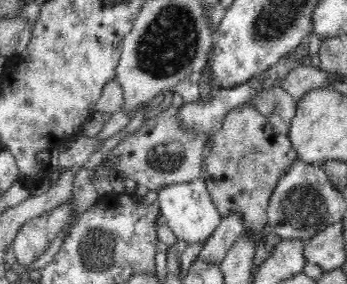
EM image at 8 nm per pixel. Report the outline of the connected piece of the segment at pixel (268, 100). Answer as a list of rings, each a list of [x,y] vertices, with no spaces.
[[[281,87],[262,88],[250,103],[258,108],[262,115],[271,123],[272,128],[288,136],[290,125],[296,115],[297,101]]]

